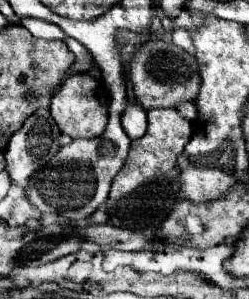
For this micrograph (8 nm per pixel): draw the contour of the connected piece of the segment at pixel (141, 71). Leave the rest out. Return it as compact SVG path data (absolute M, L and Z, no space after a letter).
M150 39L142 45L142 49L130 61L130 83L134 87L134 97L142 103L142 107L176 107L184 101L194 101L200 89L200 73L196 59L174 43L166 43L162 39Z

